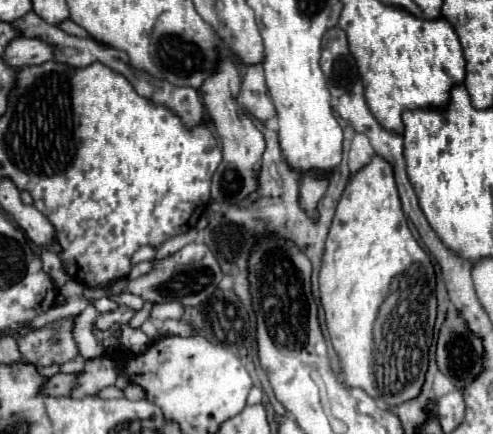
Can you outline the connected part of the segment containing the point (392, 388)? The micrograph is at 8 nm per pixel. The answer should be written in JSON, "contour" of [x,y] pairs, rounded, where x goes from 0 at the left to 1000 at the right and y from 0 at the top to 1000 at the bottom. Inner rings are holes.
{"contour":[[[769,359],[712,406],[684,470],[647,627],[647,668],[663,765],[675,806],[688,820],[696,885],[704,894],[732,894],[753,917],[765,917],[789,935],[809,935],[846,917],[870,848],[870,802],[878,797],[878,751],[886,733],[882,622],[870,590],[858,581],[826,521],[797,387]]]}

